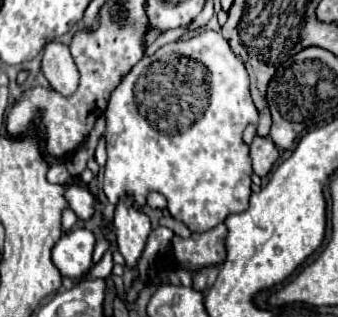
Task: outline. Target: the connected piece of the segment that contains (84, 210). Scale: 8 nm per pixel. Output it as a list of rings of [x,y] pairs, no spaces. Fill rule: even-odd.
[[[68,185],[67,190],[65,190],[65,200],[69,200],[69,206],[71,210],[83,218],[83,220],[89,220],[93,216],[93,196],[89,194],[87,188],[83,188],[80,185]]]

